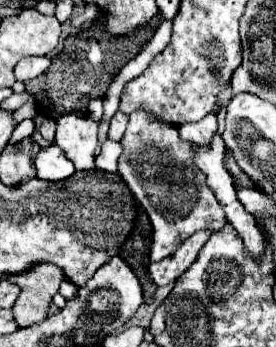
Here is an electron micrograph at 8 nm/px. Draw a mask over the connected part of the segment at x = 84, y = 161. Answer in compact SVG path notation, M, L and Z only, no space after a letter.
M66 114L58 120L56 144L72 162L76 162L76 170L94 168L94 150L98 144L96 130L98 126L92 118Z

